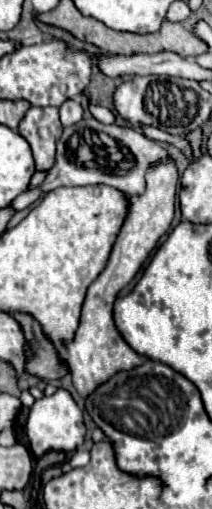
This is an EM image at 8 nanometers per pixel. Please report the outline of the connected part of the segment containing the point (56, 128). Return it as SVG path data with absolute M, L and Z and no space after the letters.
M32 106L26 112L26 118L22 120L22 126L18 126L18 132L28 140L34 162L38 172L48 172L54 166L56 156L56 142L62 134L62 124L58 120L58 108L56 106Z

